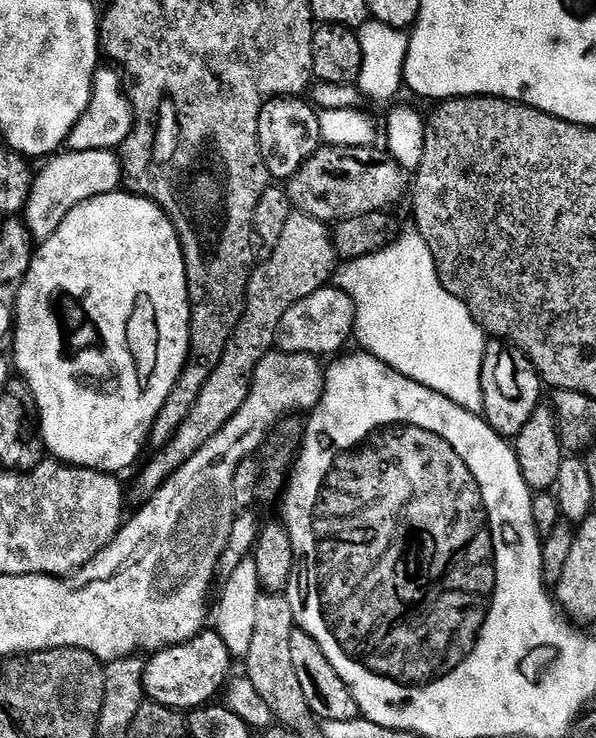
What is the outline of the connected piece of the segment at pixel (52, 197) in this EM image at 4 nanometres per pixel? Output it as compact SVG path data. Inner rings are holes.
M86 150L85 152L61 151L47 161L41 172L35 173L32 192L24 205L22 220L27 225L28 235L37 241L49 240L58 226L82 202L92 196L101 196L117 191L122 184L122 165L115 151Z

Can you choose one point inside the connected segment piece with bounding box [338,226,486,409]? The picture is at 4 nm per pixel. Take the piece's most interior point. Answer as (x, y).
(404, 318)

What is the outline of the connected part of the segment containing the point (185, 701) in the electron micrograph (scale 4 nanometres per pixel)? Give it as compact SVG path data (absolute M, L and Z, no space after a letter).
M205 630L184 644L175 644L172 648L163 648L160 652L151 653L147 660L148 665L144 668L142 682L143 695L151 703L177 710L202 708L205 704L215 701L216 691L220 687L221 691L229 679L228 667L234 663L234 657L226 642L215 630Z

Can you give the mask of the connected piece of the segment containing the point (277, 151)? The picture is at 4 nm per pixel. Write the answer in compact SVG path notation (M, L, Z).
M277 98L269 100L260 108L256 140L264 171L273 181L287 182L295 177L300 168L313 159L321 143L317 109L311 103L303 104L302 101L300 98Z

